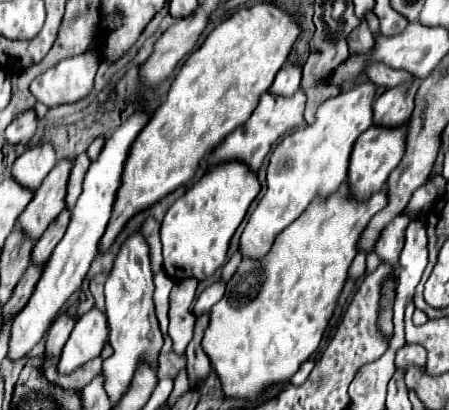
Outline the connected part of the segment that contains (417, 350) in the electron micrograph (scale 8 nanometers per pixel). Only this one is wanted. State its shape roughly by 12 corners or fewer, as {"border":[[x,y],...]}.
{"border":[[405,343],[397,351],[395,365],[407,369],[409,363],[425,367],[425,349]]}

